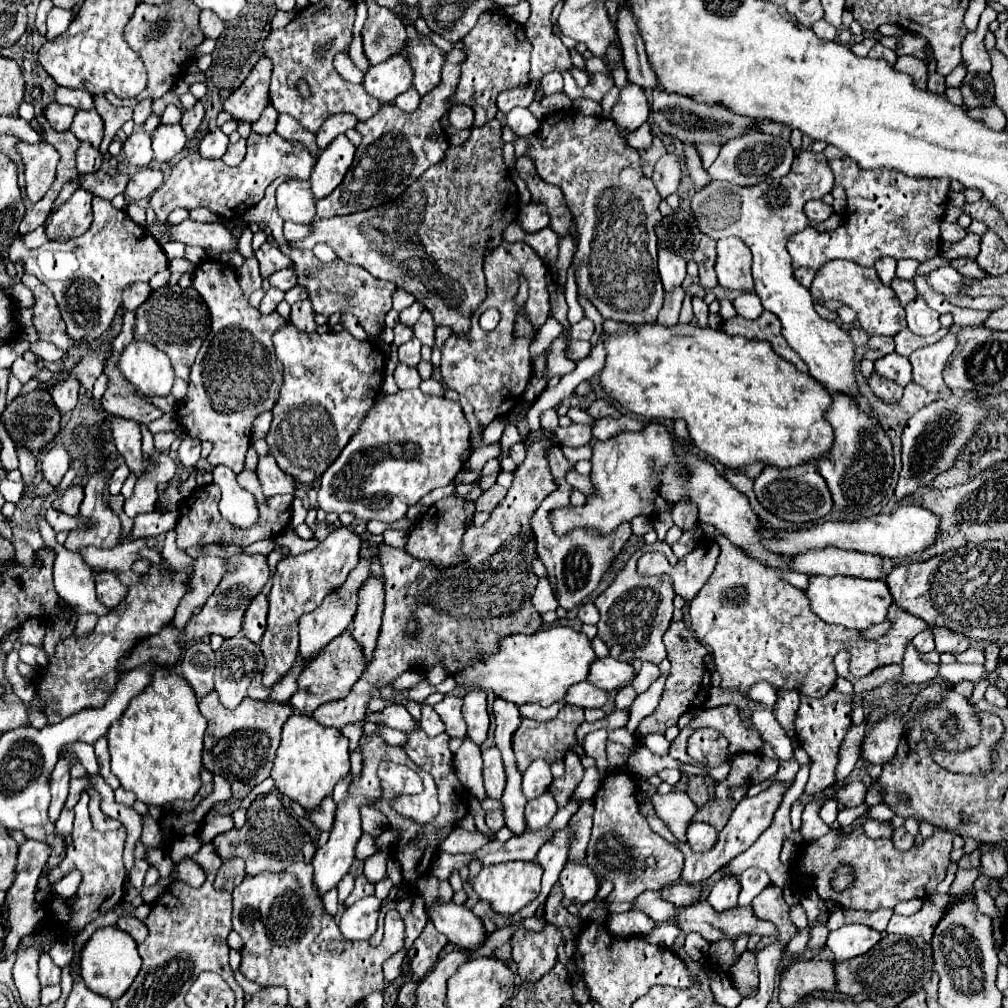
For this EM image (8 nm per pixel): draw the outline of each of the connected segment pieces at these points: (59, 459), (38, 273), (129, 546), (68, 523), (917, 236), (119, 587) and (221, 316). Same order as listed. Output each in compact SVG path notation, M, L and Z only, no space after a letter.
M53 446L51 450L47 450L43 454L41 460L41 470L43 470L43 478L51 484L51 486L59 486L59 482L63 480L65 472L69 470L69 454L63 446Z
M93 198L93 224L79 236L65 242L51 240L35 250L15 240L9 248L9 260L21 262L25 274L33 274L55 296L57 308L67 324L67 334L77 342L93 342L111 324L119 308L119 290L131 282L149 282L149 278L167 268L167 256L161 252L153 234L135 224L127 212L117 210L107 198Z
M131 540L121 544L119 548L113 550L97 550L97 548L83 548L83 552L79 552L85 562L93 568L103 568L107 572L115 572L115 570L129 570L133 566L133 562L139 560L139 552L145 548L145 540Z
M47 510L47 522L53 526L53 530L55 532L61 532L61 530L75 530L75 528L79 528L79 526L83 526L83 520L79 520L79 516L77 518L73 518L73 516L67 516L67 514L61 514L61 512L57 512L57 510Z
M851 158L829 160L829 168L835 176L835 184L841 184L847 192L845 222L839 228L835 228L833 232L817 232L815 229L807 227L805 232L797 232L795 236L791 236L791 240L787 242L787 250L793 258L795 268L809 266L809 268L817 270L825 262L835 260L835 258L853 260L861 266L873 266L879 258L885 258L885 256L891 256L895 260L915 258L919 262L925 262L939 254L939 244L941 244L939 224L947 210L949 180L915 180L915 178L903 176L901 172L861 170Z
M97 574L95 576L97 584L97 600L105 604L107 608L115 608L115 604L121 604L121 600L127 596L127 586L117 580L115 574Z
M206 259L195 268L193 288L203 296L203 300L209 306L211 332L209 332L203 348L197 354L193 368L191 368L189 392L187 392L187 398L179 402L179 408L177 408L179 418L177 420L181 426L187 428L189 436L213 442L213 450L207 456L207 462L211 466L223 464L223 466L229 466L235 474L239 474L243 470L245 452L251 444L253 420L259 414L263 414L265 410L273 410L273 406L279 400L283 374L281 374L281 364L277 364L277 358L275 358L275 350L271 344L271 332L275 332L275 328L279 328L287 320L281 318L277 312L271 312L265 316L259 310L251 308L237 284L237 272L219 261Z

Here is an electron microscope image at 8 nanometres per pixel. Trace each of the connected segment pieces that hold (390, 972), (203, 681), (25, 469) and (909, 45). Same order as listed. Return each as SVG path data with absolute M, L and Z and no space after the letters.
M402 948L397 954L393 955L393 958L387 962L387 964L383 964L385 968L385 980L387 982L391 982L391 980L395 980L399 974L401 974L401 962L403 962L405 957L405 949Z
M195 642L181 654L181 674L197 696L205 696L213 690L213 656L215 654L207 642Z
M17 448L17 452L19 452L19 470L23 474L23 480L25 484L31 484L37 474L37 466L35 466L37 458L31 456L31 452L23 452L23 448Z
M907 32L907 34L903 34L903 36L881 36L879 42L883 42L887 48L895 50L897 56L913 54L913 56L923 56L923 58L925 58L923 48L925 48L927 40L925 40L923 36L919 36L919 34Z

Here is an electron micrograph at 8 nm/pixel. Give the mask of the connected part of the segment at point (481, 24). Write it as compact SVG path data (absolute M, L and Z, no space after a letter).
M484 12L475 24L475 28L463 38L463 52L467 58L461 62L461 78L459 84L447 100L449 108L453 106L469 106L475 112L475 128L481 128L497 114L497 96L503 90L515 88L521 82L527 82L529 58L531 58L531 42L525 35L523 27L504 15Z

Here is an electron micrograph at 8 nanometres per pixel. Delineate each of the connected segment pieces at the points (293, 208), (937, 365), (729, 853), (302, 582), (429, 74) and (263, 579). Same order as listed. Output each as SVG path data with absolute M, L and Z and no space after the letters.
M287 180L277 188L277 210L283 220L313 224L315 222L315 196L311 184L305 180Z
M947 334L937 344L931 344L927 348L921 348L919 352L911 354L909 360L913 364L913 380L917 384L925 386L927 390L949 394L949 388L945 386L941 372L949 360L949 356L953 354L955 346L957 346L955 334Z
M773 784L771 788L763 790L761 794L753 796L753 798L741 800L741 804L737 804L737 808L733 810L733 814L731 814L727 826L719 832L717 842L715 842L713 848L707 850L707 852L693 852L688 844L681 844L681 842L678 841L674 846L685 855L681 880L683 880L683 882L689 882L689 884L693 884L693 886L697 886L697 884L701 884L703 880L707 880L713 872L721 870L721 868L723 868L727 862L731 862L735 856L739 856L741 852L745 852L745 850L761 836L761 832L771 826L773 814L775 814L775 810L779 808L785 790L787 790L787 788L781 786L781 784Z
M341 526L320 542L317 548L299 556L285 556L277 564L277 572L275 572L271 594L269 594L267 630L261 640L261 650L267 662L263 670L265 686L271 686L273 682L277 682L289 672L291 664L297 658L299 616L315 610L323 602L323 598L329 594L331 588L337 588L345 582L345 578L349 576L349 572L355 568L359 560L359 546L361 546L361 538L355 536L355 532Z
M417 34L417 38L407 40L405 58L413 68L413 88L425 96L441 82L441 68L447 62L447 54L433 44L429 34Z
M237 554L229 558L229 570L221 578L217 590L207 598L205 606L199 614L195 614L187 624L187 640L203 638L209 634L221 634L223 638L237 636L243 626L245 612L251 604L251 600L263 590L263 586L269 580L269 568L267 568L267 556L265 554Z

